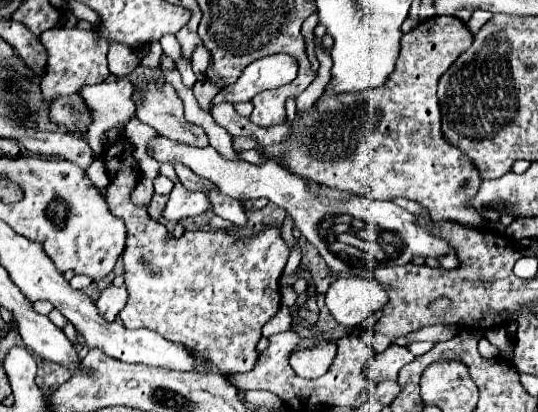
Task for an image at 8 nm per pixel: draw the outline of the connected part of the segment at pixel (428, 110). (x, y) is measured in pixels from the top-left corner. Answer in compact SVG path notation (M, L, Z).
M433 17L401 37L397 65L381 87L331 95L329 85L325 85L323 95L307 113L297 113L293 121L273 127L253 125L231 103L215 105L211 115L231 137L253 135L263 155L273 161L285 161L293 175L369 199L413 199L427 207L435 221L485 227L487 221L467 205L475 197L481 177L475 165L443 139L437 99L439 77L471 43L473 35L463 21L457 17Z

